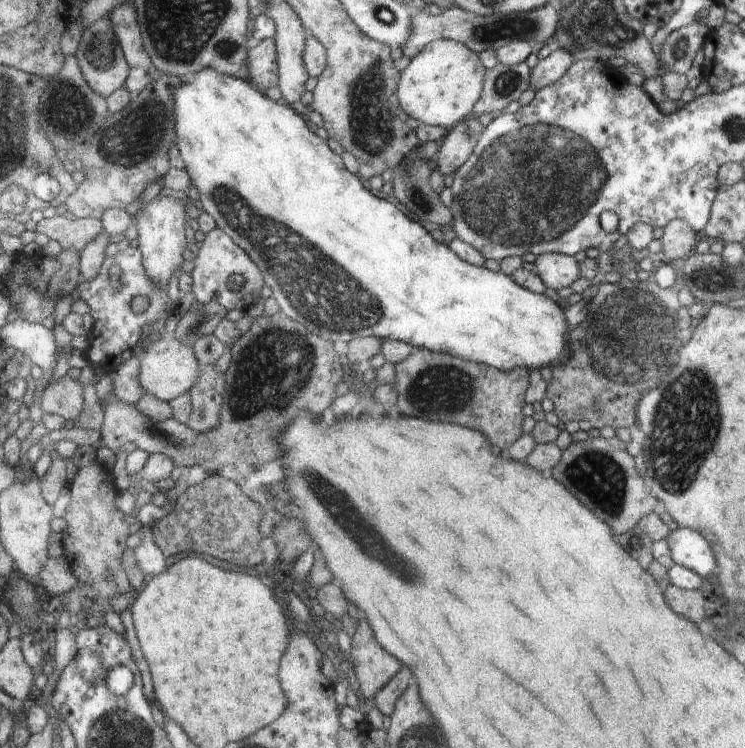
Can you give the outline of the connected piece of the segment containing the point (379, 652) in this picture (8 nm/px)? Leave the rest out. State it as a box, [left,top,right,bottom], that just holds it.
[347,618,402,698]

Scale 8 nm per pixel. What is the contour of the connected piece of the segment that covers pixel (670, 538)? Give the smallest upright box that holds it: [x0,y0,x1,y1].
[666,527,716,578]

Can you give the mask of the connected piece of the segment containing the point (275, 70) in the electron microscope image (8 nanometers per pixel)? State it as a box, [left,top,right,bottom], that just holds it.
[248,38,279,90]

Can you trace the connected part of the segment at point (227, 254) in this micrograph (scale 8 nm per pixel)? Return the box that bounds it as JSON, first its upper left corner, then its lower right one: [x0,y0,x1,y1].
[188,226,265,313]

